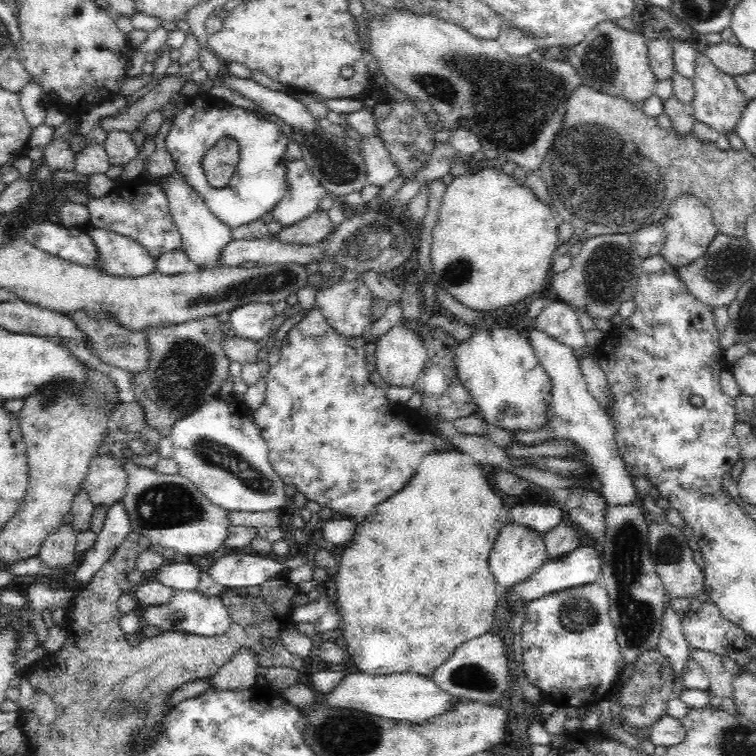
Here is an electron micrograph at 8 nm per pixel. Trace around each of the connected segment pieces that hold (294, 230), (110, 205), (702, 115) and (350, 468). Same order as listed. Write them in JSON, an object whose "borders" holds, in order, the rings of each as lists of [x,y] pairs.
{"borders":[[[[316,209],[310,216],[292,226],[282,227],[280,232],[272,235],[272,239],[288,242],[290,245],[313,246],[324,241],[334,228],[328,213]]],[[[140,178],[130,183],[122,183],[121,186],[117,184],[106,196],[89,198],[85,205],[90,215],[89,227],[102,228],[125,238],[132,238],[155,260],[166,252],[182,247],[180,231],[170,214],[165,192],[147,179]]],[[[694,52],[694,65],[696,65],[696,74],[692,78],[694,98],[690,104],[694,110],[694,120],[708,124],[719,134],[734,131],[739,116],[748,101],[744,93],[737,87],[733,76],[720,72],[702,52]]],[[[316,308],[292,327],[282,342],[279,361],[266,376],[267,390],[262,405],[253,411],[253,421],[267,444],[268,460],[284,484],[294,486],[322,508],[340,512],[362,523],[375,506],[401,491],[414,476],[427,452],[456,449],[440,437],[426,421],[407,406],[393,405],[387,396],[376,396],[378,386],[369,380],[364,338],[342,336],[328,325]]]]}

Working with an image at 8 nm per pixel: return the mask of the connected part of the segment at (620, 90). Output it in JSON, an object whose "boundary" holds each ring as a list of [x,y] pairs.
{"boundary":[[[612,21],[597,24],[580,42],[571,48],[568,62],[576,69],[583,84],[610,96],[621,96],[628,102],[640,104],[656,95],[656,79],[648,61],[645,36],[618,27]]]}

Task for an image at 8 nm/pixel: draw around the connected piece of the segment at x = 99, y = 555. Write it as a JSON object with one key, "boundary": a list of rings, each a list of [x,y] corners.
{"boundary":[[[120,500],[107,508],[107,516],[102,530],[97,533],[95,543],[85,552],[83,559],[76,567],[74,578],[84,584],[87,583],[101,570],[106,560],[114,554],[118,544],[124,542],[130,531],[128,513]]]}

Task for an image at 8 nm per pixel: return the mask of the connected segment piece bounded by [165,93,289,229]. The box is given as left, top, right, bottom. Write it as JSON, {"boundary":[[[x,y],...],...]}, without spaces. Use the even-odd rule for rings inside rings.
{"boundary":[[[208,93],[204,108],[194,104],[186,105],[175,116],[165,138],[176,171],[180,171],[186,184],[202,195],[211,213],[231,229],[261,219],[284,198],[287,191],[287,168],[283,156],[288,143],[289,137],[282,133],[278,125],[268,121],[264,116],[236,107]],[[224,138],[238,143],[240,158],[228,186],[214,188],[208,184],[201,160],[208,149]]]}

